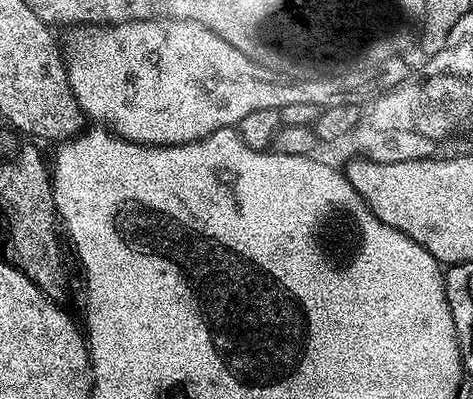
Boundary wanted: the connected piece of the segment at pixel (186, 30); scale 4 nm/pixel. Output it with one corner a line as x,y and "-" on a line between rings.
143,19
107,25
76,25
68,35
66,68
74,97
85,116
99,125
147,147
173,147
205,139
223,127
236,127
248,113
294,105
296,99
320,95
320,87
272,87
260,75
248,75
246,53
238,53
218,33
185,19

